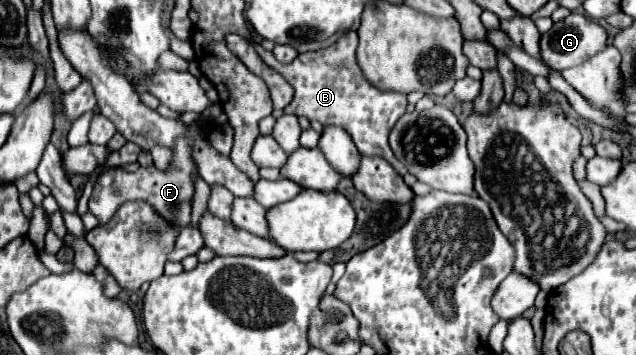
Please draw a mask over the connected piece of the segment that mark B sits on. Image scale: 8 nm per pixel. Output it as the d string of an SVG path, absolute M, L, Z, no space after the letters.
M356 31L344 33L334 45L312 51L312 53L300 53L292 63L280 63L272 55L272 51L266 51L262 45L254 43L258 55L276 69L292 87L294 87L294 99L284 109L284 113L306 117L308 121L320 121L324 127L342 127L350 133L352 141L356 143L358 151L364 157L382 157L386 159L398 175L406 175L406 167L394 157L388 135L396 121L406 111L406 95L394 93L394 91L380 91L372 87L360 73L360 67L356 63L356 47L358 47L358 35Z

